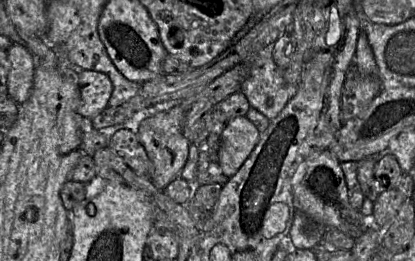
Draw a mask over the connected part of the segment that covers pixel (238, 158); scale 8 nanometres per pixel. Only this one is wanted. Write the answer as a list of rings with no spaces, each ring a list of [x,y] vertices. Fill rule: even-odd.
[[[246,117],[227,121],[220,136],[217,162],[222,173],[231,178],[248,158],[259,141],[260,132]]]

